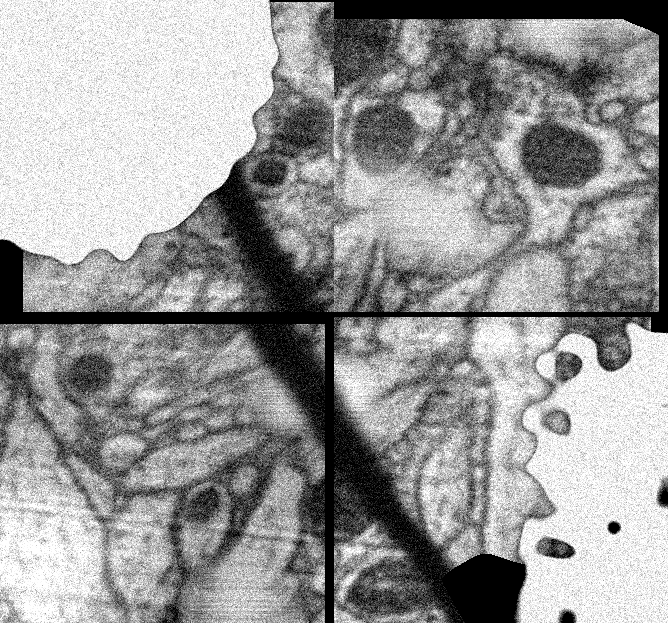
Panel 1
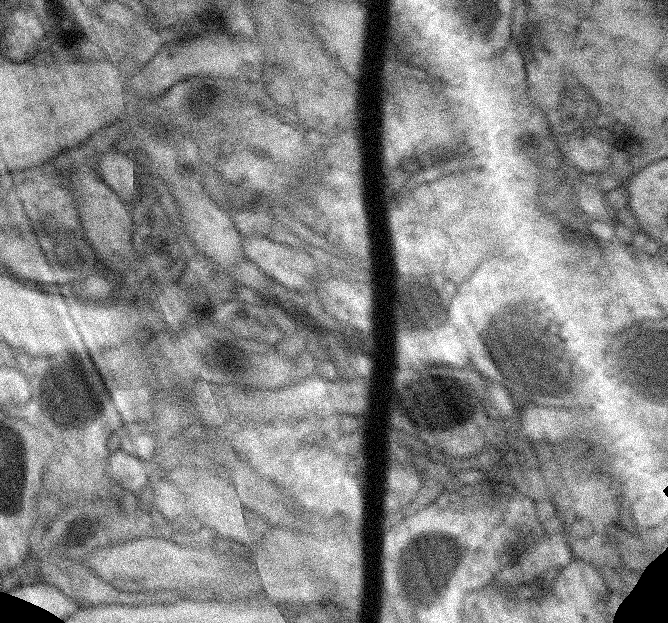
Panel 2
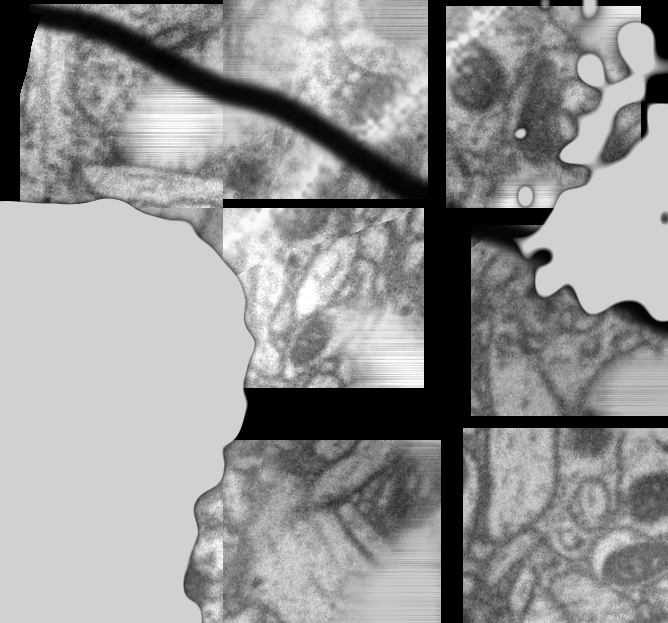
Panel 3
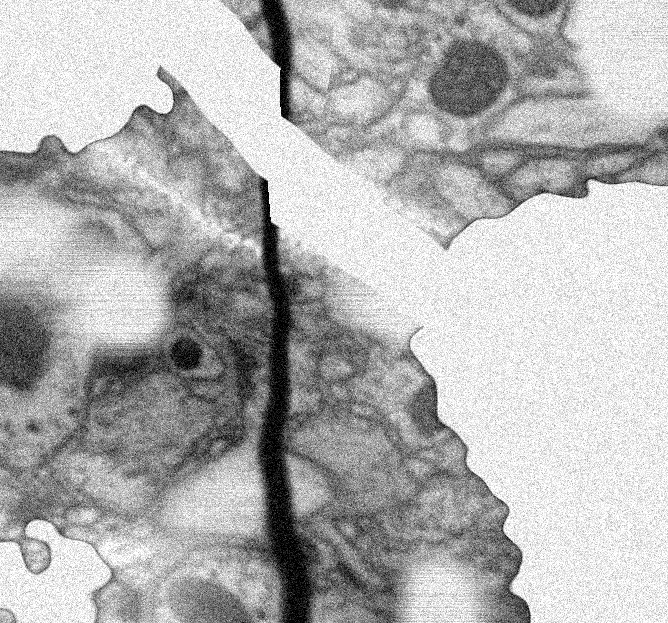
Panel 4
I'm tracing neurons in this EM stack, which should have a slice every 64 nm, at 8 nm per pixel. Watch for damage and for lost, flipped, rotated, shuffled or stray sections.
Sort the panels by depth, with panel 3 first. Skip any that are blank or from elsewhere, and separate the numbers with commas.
3, 2, 1, 4

